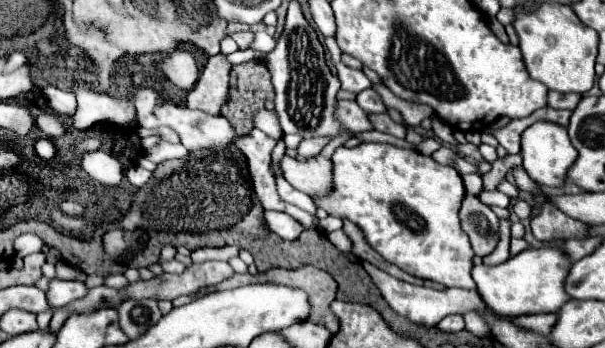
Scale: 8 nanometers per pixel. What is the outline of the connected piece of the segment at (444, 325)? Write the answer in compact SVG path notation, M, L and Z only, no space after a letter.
M462 314L446 316L444 320L440 320L438 328L440 328L442 332L458 332L458 330L464 330L464 318L462 318Z

